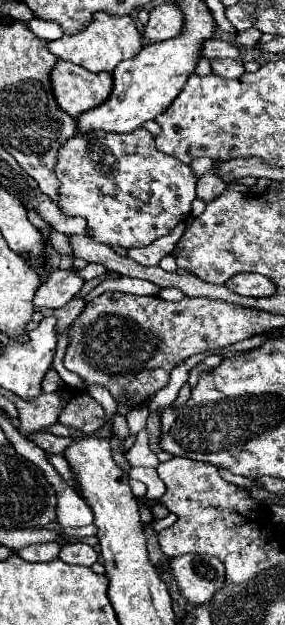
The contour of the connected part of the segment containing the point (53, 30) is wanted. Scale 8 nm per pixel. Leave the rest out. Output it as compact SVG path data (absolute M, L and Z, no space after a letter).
M33 19L33 21L29 21L27 25L29 25L29 29L33 29L39 37L43 37L43 39L47 39L47 41L63 37L63 29L61 29L61 25L55 23L55 21L39 21L39 19Z

